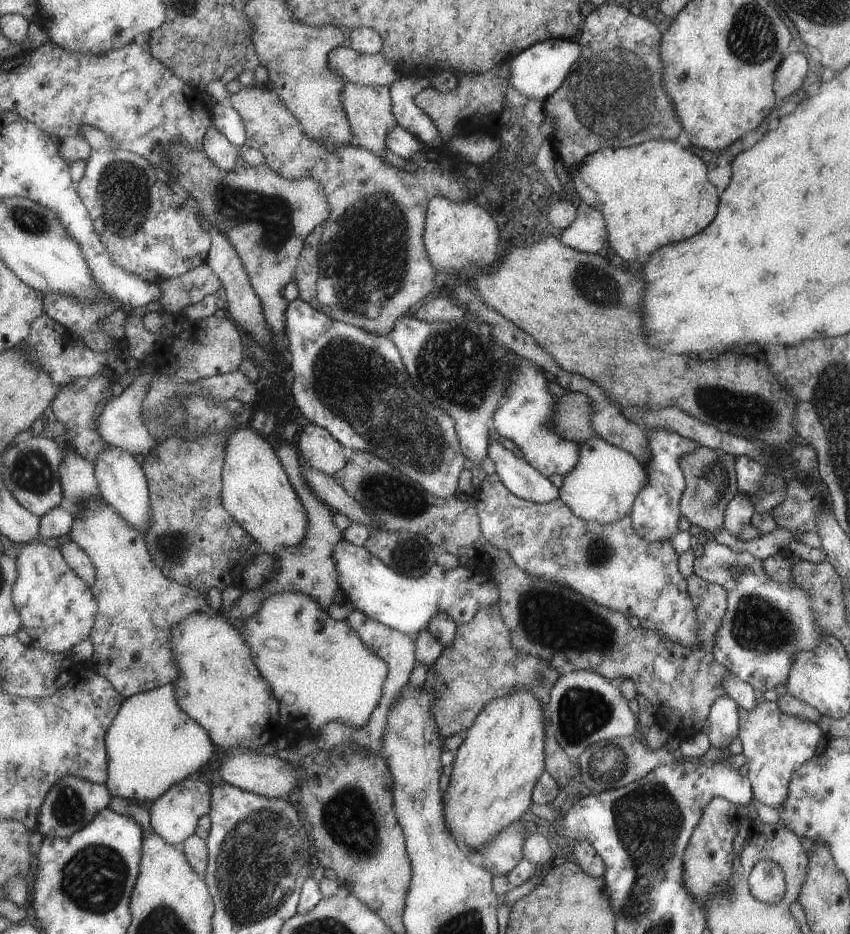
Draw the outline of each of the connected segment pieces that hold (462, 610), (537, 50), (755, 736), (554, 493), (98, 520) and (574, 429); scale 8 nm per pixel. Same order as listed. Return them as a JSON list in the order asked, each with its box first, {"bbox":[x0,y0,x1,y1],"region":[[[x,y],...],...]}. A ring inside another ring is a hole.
[{"bbox":[331,539,499,634],"region":[[[344,539],[333,546],[331,556],[337,568],[339,589],[354,610],[401,634],[421,634],[429,620],[439,614],[451,618],[455,626],[466,624],[485,606],[495,605],[499,598],[498,583],[490,576],[484,577],[477,569],[466,571],[456,567],[445,570],[435,564],[426,574],[407,578],[395,573],[365,548],[355,547]]]},{"bbox":[507,38,581,102],"region":[[[547,38],[543,42],[535,42],[534,45],[524,49],[517,54],[515,58],[510,60],[509,72],[507,72],[507,86],[511,87],[526,100],[535,98],[539,102],[543,102],[555,90],[562,86],[563,80],[573,69],[576,61],[581,54],[578,40],[559,40],[559,38]]]},{"bbox":[737,702,822,808],"region":[[[759,702],[751,710],[738,708],[737,739],[742,745],[741,753],[747,765],[746,778],[752,789],[752,799],[771,808],[783,806],[789,793],[790,778],[803,762],[814,757],[814,751],[822,738],[821,728],[814,722],[783,714],[777,703]]]},{"bbox":[486,441,558,503],"region":[[[489,441],[486,457],[494,465],[496,474],[511,494],[533,503],[549,503],[558,499],[558,489],[548,478],[539,474],[524,459],[515,458],[499,442]]]},{"bbox":[70,500,221,699],"region":[[[105,500],[87,502],[83,512],[77,514],[74,520],[70,538],[89,554],[97,572],[92,590],[98,600],[98,614],[95,616],[95,627],[90,637],[91,642],[95,644],[95,654],[91,658],[95,670],[107,680],[111,680],[119,695],[123,694],[125,699],[160,688],[165,684],[175,683],[181,676],[181,668],[177,664],[171,642],[175,626],[179,626],[185,618],[191,618],[191,614],[205,612],[215,616],[221,610],[209,606],[207,594],[192,587],[181,586],[163,576],[163,572],[153,561],[153,554],[143,534],[139,534],[139,530],[135,530],[135,527],[131,526],[119,512],[115,512],[115,508],[109,506]]]},{"bbox":[551,391,595,444],"region":[[[566,391],[557,399],[557,413],[551,426],[563,439],[577,444],[595,435],[590,424],[591,405],[586,395]]]}]

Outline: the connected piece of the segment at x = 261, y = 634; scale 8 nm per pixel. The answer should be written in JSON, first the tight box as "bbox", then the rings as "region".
{"bbox":[241,592,388,736],"region":[[[277,592],[263,600],[259,612],[242,620],[241,634],[251,648],[255,664],[281,702],[281,726],[307,730],[316,736],[329,720],[341,720],[341,724],[349,728],[363,728],[369,722],[388,674],[387,664],[361,642],[345,621],[333,620],[317,598],[303,592]]]}

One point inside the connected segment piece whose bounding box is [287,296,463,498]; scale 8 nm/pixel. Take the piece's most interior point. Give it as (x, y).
(352, 383)

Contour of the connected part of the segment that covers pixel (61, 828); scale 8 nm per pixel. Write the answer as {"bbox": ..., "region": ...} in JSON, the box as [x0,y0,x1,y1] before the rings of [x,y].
{"bbox":[38,776,113,838],"region":[[[77,776],[61,778],[51,788],[40,816],[38,832],[43,838],[69,838],[89,826],[105,808],[110,807],[113,797],[106,784],[95,784]]]}

